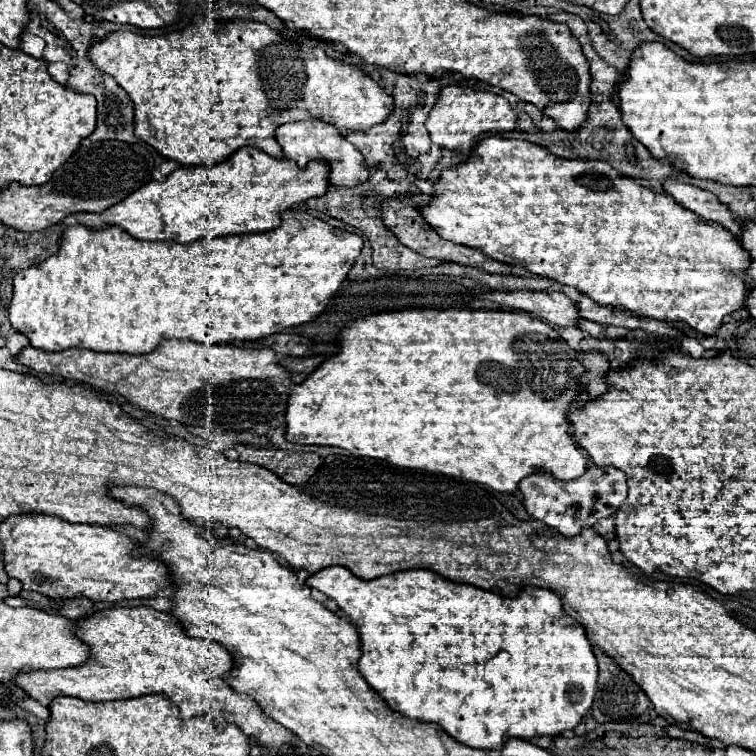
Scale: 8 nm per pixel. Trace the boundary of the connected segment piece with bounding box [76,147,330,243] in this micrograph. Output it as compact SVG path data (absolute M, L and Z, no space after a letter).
M254 147L238 149L228 161L212 167L180 167L172 171L164 181L150 181L138 191L130 193L126 199L102 213L78 213L76 219L92 229L118 225L126 229L132 237L142 241L172 241L172 243L192 243L202 237L220 237L232 233L258 233L277 228L282 211L290 209L294 203L304 203L312 197L320 197L330 187L330 167L322 159L310 161L300 169L292 159L276 159Z

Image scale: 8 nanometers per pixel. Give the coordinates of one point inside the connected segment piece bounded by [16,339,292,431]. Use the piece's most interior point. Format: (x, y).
(227, 388)

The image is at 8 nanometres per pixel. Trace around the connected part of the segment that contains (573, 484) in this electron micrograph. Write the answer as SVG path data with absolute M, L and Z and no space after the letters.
M588 463L586 473L574 481L554 479L546 471L532 473L518 483L518 491L522 493L522 503L532 519L544 521L548 527L558 529L566 537L578 535L582 527L592 527L600 517L612 515L628 495L626 475L620 469L612 465L600 467L594 463Z

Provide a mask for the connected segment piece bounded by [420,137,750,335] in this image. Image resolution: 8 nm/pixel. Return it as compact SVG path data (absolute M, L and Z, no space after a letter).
M484 137L470 157L460 163L458 167L444 169L434 185L434 193L430 203L422 205L420 209L424 221L442 237L454 243L462 243L466 247L480 249L488 257L510 263L510 265L522 265L526 271L534 275L542 275L548 279L554 279L562 285L570 285L580 289L584 295L594 299L600 305L622 305L628 311L642 315L642 317L652 317L658 321L686 321L692 329L704 335L714 335L716 329L722 325L722 319L726 315L732 315L734 311L744 307L748 287L746 287L746 267L750 265L750 255L742 251L742 245L728 233L722 225L714 225L704 221L702 217L694 215L692 211L686 211L682 205L674 203L670 195L652 191L648 187L638 185L630 177L620 175L614 167L602 161L576 161L576 159L558 159L550 155L544 147L538 147L530 141L520 141L520 139L504 139L504 137Z

